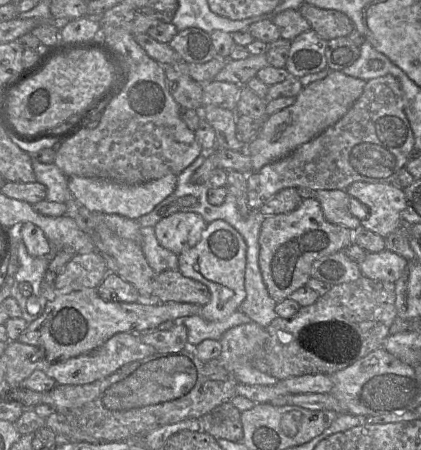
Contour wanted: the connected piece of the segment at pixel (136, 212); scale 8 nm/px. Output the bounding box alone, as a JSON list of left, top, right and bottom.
[68,174,177,220]

